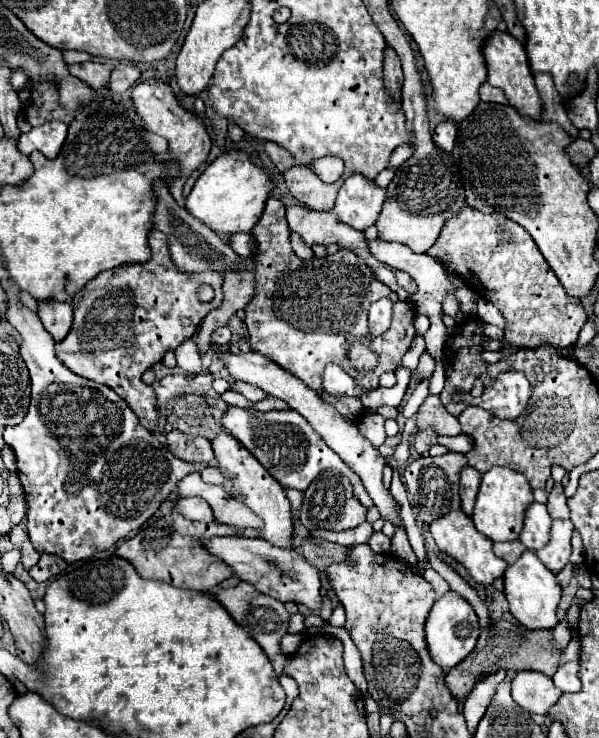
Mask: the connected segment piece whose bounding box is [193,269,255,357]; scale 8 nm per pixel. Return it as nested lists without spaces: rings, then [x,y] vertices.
[[[229,271],[229,275],[225,275],[225,283],[223,283],[223,293],[225,293],[225,299],[223,299],[223,305],[215,311],[211,311],[199,331],[195,333],[195,345],[199,349],[199,355],[207,355],[207,351],[211,349],[209,347],[209,337],[211,337],[211,331],[215,327],[221,327],[229,321],[231,315],[235,315],[239,309],[243,309],[245,305],[253,298],[255,290],[255,278],[250,271]]]

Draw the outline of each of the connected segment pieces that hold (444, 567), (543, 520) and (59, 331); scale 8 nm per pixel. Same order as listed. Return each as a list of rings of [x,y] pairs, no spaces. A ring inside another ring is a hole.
[[[427,551],[427,557],[429,557],[431,567],[449,583],[449,587],[451,587],[453,591],[457,591],[459,595],[463,595],[463,597],[473,605],[473,609],[477,611],[477,617],[479,617],[481,627],[483,627],[483,629],[489,629],[489,627],[491,627],[489,611],[487,611],[487,607],[485,607],[485,603],[481,601],[481,597],[477,595],[477,591],[475,591],[453,567],[449,567],[441,557],[437,557],[433,551]]]
[[[533,503],[533,505],[527,509],[525,527],[523,527],[521,535],[519,535],[519,541],[521,541],[523,545],[527,545],[527,549],[531,549],[531,551],[541,549],[543,545],[549,543],[551,523],[553,523],[553,519],[549,517],[547,507],[541,505],[541,503]]]
[[[41,301],[39,303],[39,319],[45,325],[45,329],[53,335],[55,341],[61,341],[73,323],[73,311],[69,303],[59,303],[59,301]]]

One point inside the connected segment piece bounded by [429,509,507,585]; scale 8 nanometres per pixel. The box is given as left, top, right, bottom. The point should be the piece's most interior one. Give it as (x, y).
(455, 534)

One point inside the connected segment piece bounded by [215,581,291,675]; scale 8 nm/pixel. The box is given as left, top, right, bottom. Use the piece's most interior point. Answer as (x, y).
(266, 619)

